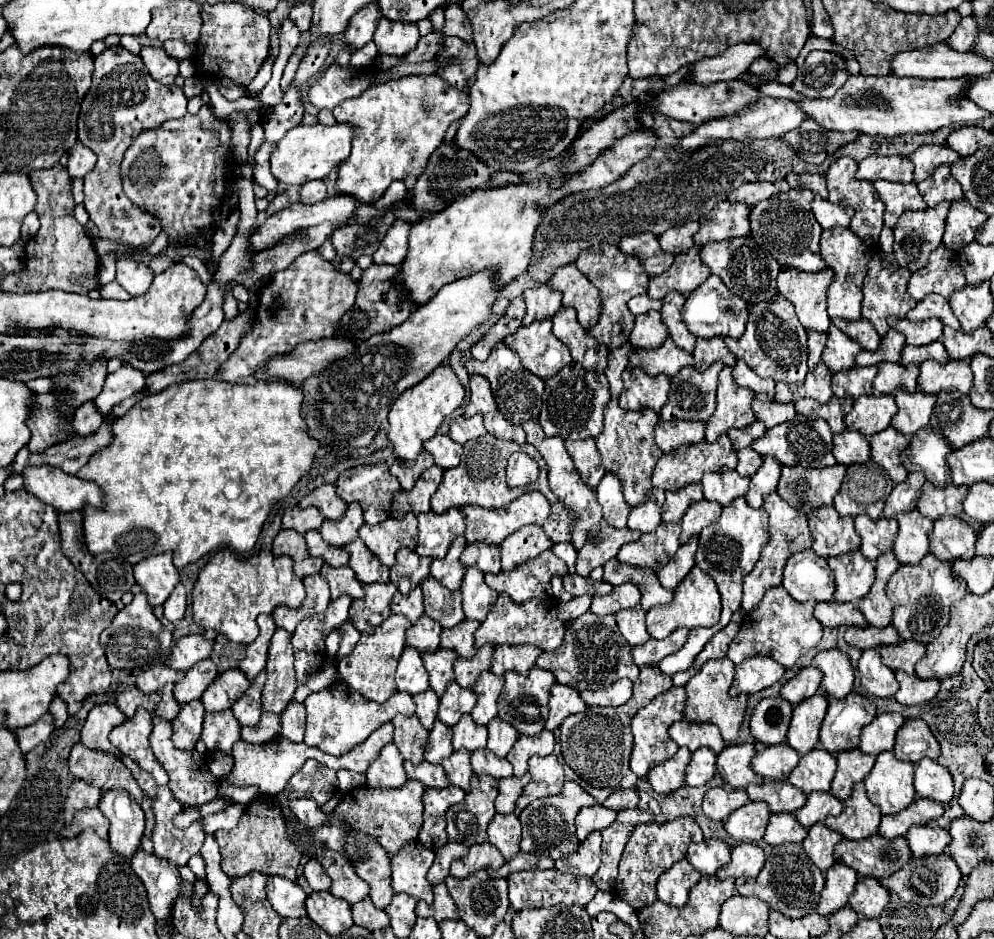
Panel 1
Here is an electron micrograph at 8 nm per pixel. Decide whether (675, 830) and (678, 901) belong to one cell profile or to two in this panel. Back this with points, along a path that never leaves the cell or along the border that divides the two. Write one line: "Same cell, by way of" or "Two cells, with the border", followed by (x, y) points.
Two cells, with the border (658, 899), (656, 885), (661, 874), (669, 870), (677, 862), (686, 859)

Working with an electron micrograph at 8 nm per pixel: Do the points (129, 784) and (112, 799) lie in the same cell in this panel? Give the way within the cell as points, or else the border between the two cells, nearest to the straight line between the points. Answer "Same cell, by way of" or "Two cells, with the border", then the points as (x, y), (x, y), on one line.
Two cells, with the border (104, 791), (112, 789), (126, 790), (129, 793), (129, 796), (133, 798), (133, 800), (137, 802), (139, 806), (141, 806), (145, 815), (144, 835)

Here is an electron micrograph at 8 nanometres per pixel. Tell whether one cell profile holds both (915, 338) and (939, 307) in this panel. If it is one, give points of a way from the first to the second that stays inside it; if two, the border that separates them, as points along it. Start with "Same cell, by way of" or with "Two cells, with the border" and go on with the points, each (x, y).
Two cells, with the border (906, 319), (909, 320), (909, 322), (919, 323), (929, 321), (933, 318), (937, 318), (937, 320), (941, 320), (944, 326)

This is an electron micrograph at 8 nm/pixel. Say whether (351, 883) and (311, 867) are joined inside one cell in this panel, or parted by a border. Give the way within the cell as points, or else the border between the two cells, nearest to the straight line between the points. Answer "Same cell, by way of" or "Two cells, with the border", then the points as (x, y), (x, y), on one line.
Two cells, with the border (316, 857), (317, 860), (320, 860), (321, 864), (325, 867), (326, 873), (332, 878), (333, 885), (330, 887), (330, 891)

